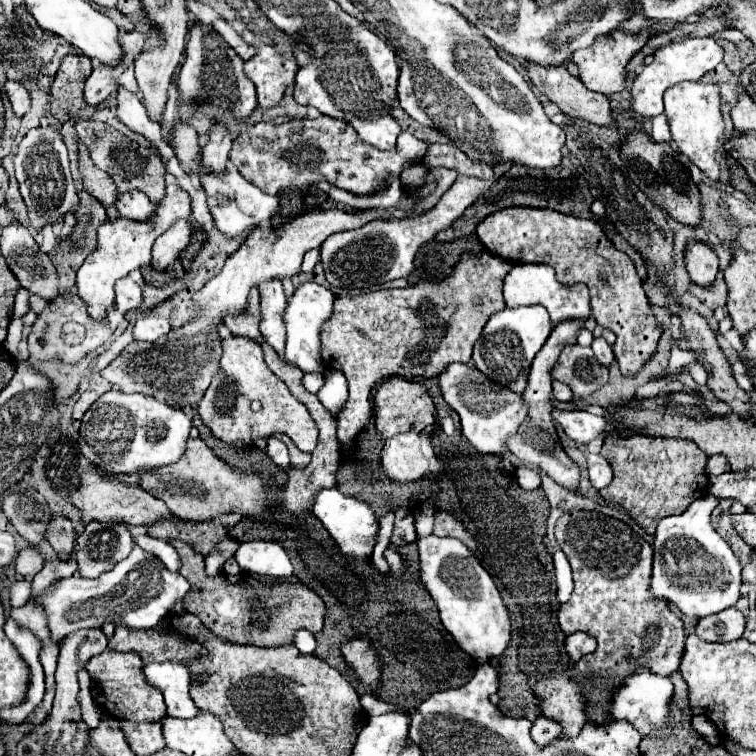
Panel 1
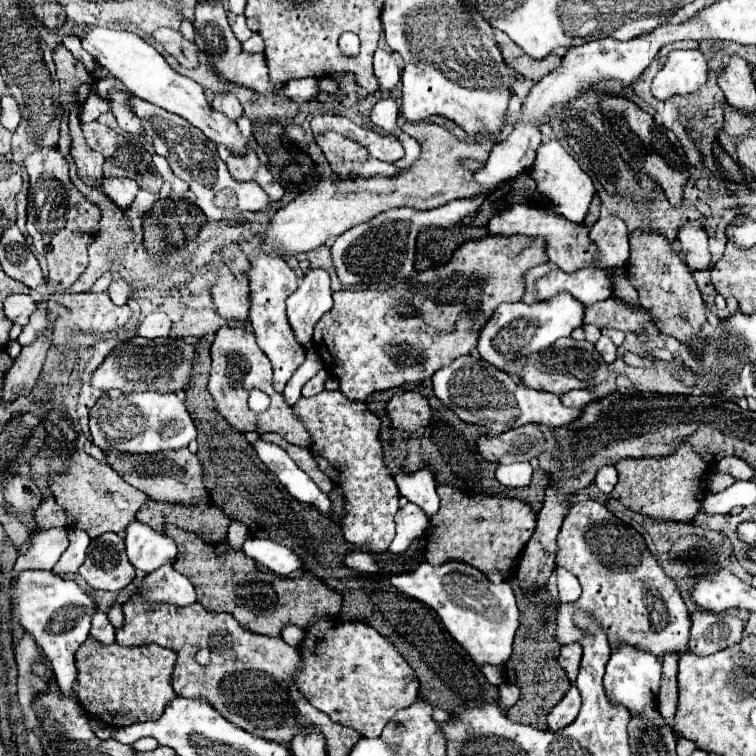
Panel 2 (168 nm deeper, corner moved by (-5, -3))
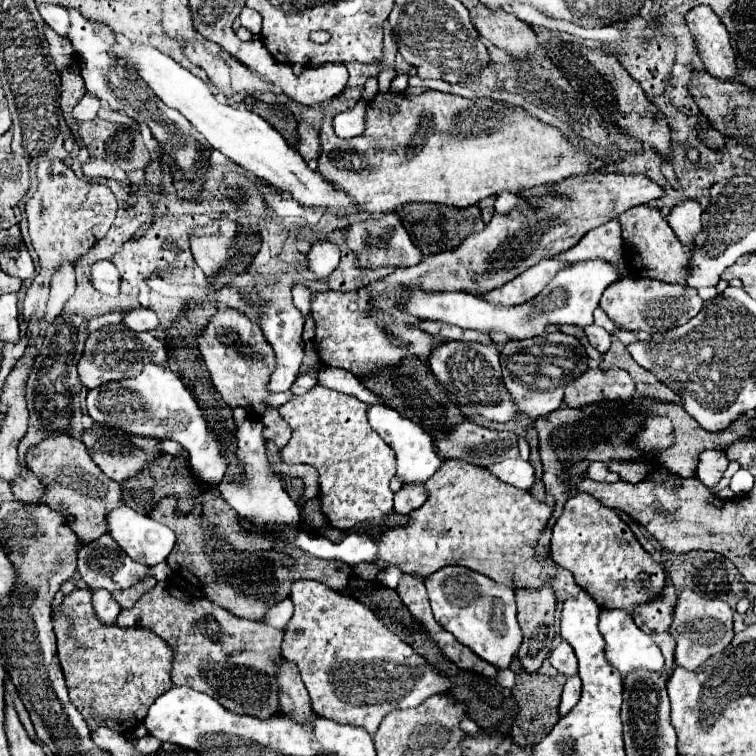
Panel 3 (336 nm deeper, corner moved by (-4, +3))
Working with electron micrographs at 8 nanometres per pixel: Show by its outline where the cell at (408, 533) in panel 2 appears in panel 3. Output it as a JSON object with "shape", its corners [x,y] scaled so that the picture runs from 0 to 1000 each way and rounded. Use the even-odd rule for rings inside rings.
{"shape":[[[541,639],[541,642],[533,642],[522,652],[522,676],[538,681],[538,679],[554,673],[565,663],[565,655],[567,652],[565,652],[562,639]]]}

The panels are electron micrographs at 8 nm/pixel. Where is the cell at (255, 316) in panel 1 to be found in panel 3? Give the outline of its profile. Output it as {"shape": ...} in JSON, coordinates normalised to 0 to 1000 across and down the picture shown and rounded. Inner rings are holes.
{"shape":[[[292,282],[290,290],[279,292],[271,300],[250,303],[253,335],[266,358],[276,366],[276,372],[282,372],[287,358],[292,358],[295,351],[303,345],[303,329],[311,311],[313,295],[306,292],[300,282]]]}

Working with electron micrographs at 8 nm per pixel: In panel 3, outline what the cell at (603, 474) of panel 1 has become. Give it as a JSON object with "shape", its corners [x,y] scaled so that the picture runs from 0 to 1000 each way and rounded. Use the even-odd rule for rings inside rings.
{"shape":[[[782,612],[776,618],[776,631],[784,636],[792,636],[792,639],[813,639],[816,636],[816,628],[806,626],[800,612]]]}

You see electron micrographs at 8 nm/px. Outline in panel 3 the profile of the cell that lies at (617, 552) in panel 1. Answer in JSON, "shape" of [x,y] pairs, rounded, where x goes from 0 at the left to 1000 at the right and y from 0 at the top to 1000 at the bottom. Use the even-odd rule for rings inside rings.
{"shape":[[[761,652],[758,657],[753,657],[745,671],[745,679],[734,689],[729,700],[729,739],[739,750],[755,755],[763,774],[776,782],[792,798],[795,806],[824,806],[835,811],[843,798],[864,795],[874,787],[880,776],[880,753],[845,721],[832,694],[811,673],[795,671],[790,660],[774,652]]]}

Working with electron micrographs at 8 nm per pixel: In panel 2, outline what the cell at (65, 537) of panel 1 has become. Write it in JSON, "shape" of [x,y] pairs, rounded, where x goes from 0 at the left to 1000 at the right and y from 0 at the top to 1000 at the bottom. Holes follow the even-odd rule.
{"shape":[[[58,657],[56,668],[50,671],[50,679],[45,679],[45,687],[53,700],[90,700],[87,676],[71,663],[71,657]]]}

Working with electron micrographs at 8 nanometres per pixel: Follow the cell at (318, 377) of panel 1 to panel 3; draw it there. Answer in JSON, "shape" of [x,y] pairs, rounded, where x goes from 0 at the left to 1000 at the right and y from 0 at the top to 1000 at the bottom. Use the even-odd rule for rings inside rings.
{"shape":[[[396,496],[396,501],[393,501],[393,504],[388,507],[388,512],[385,512],[385,520],[388,520],[388,522],[398,522],[398,520],[409,517],[417,507],[419,507],[419,501],[417,501],[414,496]]]}

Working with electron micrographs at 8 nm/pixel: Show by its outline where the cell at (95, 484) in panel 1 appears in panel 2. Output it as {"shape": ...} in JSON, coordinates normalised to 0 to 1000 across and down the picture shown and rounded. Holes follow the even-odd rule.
{"shape":[[[101,597],[93,604],[90,626],[71,631],[66,647],[71,652],[71,660],[87,673],[90,694],[98,700],[111,700],[114,705],[119,705],[119,710],[132,710],[140,702],[161,705],[180,687],[180,679],[188,673],[188,668],[198,663],[193,652],[185,652],[183,647],[161,636],[161,631],[156,631],[148,618],[130,612],[111,597]]]}

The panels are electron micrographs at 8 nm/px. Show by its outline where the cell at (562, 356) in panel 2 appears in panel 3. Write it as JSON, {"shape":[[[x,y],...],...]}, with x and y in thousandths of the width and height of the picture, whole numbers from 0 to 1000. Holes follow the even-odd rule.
{"shape":[[[724,440],[694,451],[676,451],[663,462],[665,504],[676,520],[684,544],[700,554],[710,554],[734,544],[745,533],[747,509],[776,491],[776,467],[769,454],[745,440]]]}

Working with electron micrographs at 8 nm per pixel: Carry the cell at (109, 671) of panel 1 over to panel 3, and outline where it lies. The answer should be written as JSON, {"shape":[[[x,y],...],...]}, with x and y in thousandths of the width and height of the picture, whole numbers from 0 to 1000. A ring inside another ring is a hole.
{"shape":[[[104,776],[83,790],[83,798],[70,811],[70,832],[75,840],[75,866],[83,882],[86,903],[91,911],[91,925],[110,946],[118,967],[128,962],[144,962],[160,972],[173,970],[181,959],[189,956],[197,935],[210,919],[229,909],[226,903],[226,866],[224,853],[194,832],[160,832],[155,827],[139,827],[120,800],[120,779]]]}

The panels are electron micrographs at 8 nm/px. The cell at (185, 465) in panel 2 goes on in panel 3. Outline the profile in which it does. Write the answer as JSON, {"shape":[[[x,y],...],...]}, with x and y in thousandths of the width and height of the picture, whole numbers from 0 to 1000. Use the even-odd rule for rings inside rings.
{"shape":[[[126,560],[118,570],[107,573],[107,583],[112,586],[123,612],[149,636],[163,636],[168,631],[176,631],[181,623],[202,612],[202,607],[213,599],[208,581],[187,578],[187,575],[168,575],[165,570],[155,570],[149,565],[139,565],[134,560]]]}

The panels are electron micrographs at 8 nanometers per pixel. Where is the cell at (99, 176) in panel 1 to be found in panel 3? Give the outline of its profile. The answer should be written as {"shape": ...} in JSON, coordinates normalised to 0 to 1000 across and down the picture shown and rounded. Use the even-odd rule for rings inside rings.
{"shape":[[[104,86],[83,91],[81,94],[81,144],[83,144],[83,155],[86,155],[89,165],[94,168],[94,173],[99,179],[102,179],[102,160],[97,157],[94,147],[112,123],[115,123],[115,118],[112,118],[112,110],[107,104]]]}

